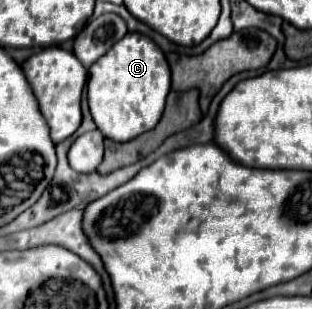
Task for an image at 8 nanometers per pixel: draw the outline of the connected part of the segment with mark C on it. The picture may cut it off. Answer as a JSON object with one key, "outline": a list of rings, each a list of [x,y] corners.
{"outline":[[[127,34],[89,68],[87,100],[97,130],[113,142],[129,142],[155,128],[169,94],[171,72],[161,48],[143,34]]]}

